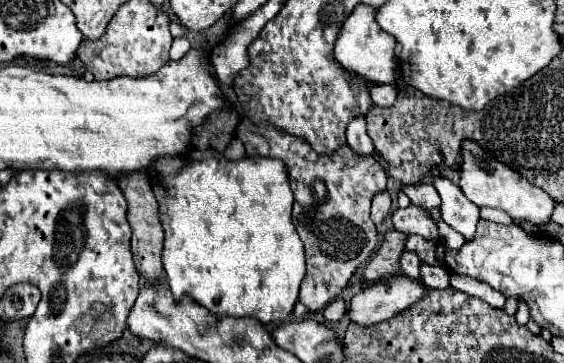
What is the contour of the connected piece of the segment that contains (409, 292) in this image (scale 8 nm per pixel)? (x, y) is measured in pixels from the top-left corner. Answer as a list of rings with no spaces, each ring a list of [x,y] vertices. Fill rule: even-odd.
[[[409,276],[379,280],[351,298],[349,320],[359,326],[385,322],[417,302],[421,294],[425,294],[425,286],[421,282],[411,282]]]

